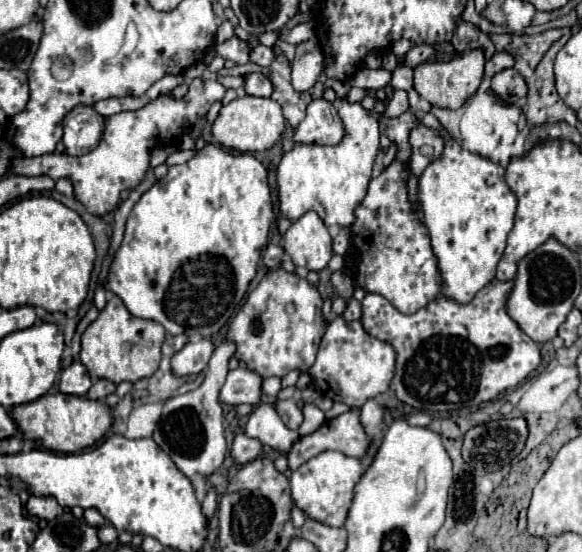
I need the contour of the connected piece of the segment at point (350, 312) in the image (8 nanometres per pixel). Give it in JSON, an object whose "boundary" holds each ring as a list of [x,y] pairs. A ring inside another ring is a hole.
{"boundary":[[[351,297],[351,299],[349,299],[349,305],[347,305],[347,311],[343,313],[343,317],[345,317],[347,321],[355,321],[355,319],[361,319],[361,315],[363,315],[361,303]]]}

